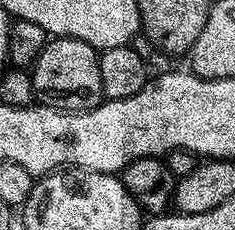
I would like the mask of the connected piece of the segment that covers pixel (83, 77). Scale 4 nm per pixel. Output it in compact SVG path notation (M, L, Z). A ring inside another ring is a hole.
M53 37L46 40L31 70L34 98L50 109L63 109L66 113L83 113L86 109L94 109L103 100L98 56L98 50L83 43L83 39Z

